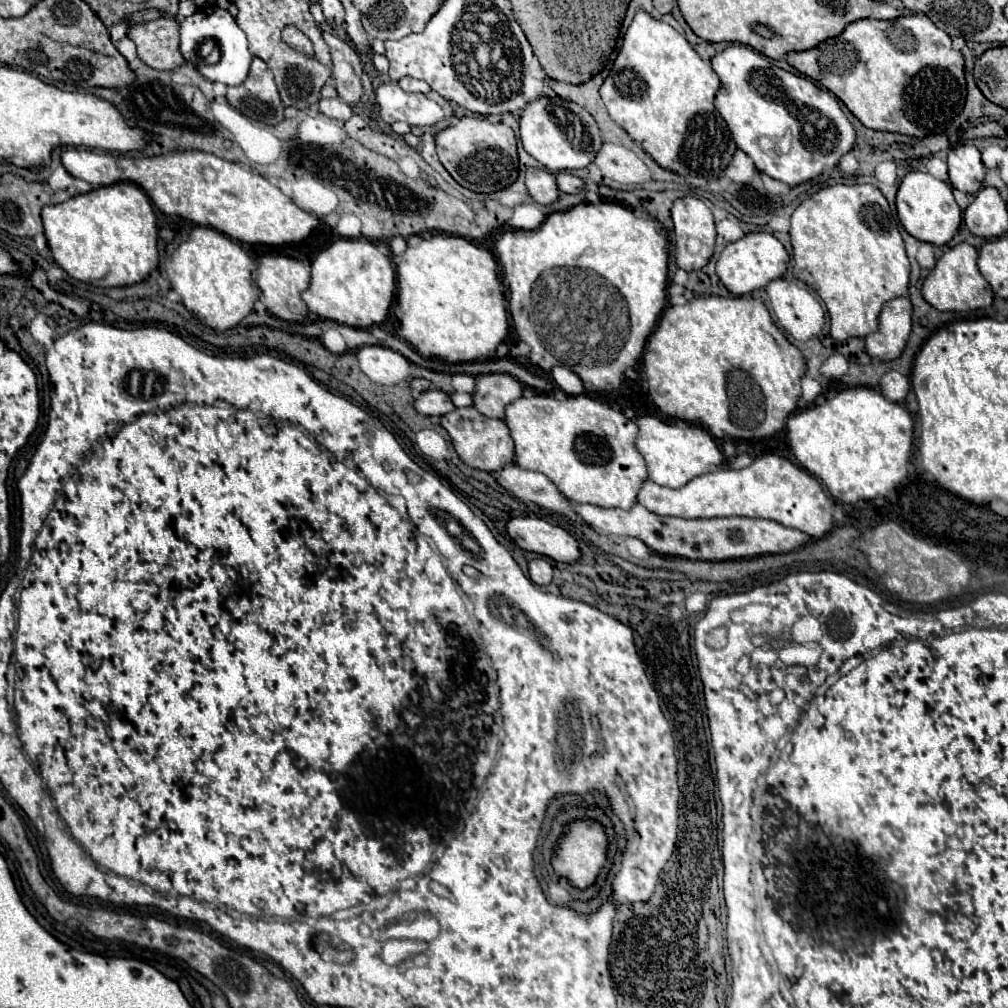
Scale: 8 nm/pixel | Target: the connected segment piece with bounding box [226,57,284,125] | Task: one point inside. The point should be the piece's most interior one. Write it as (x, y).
(257, 97)

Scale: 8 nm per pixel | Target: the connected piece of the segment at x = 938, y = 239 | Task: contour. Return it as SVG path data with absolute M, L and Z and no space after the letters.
M910 171L902 179L898 195L896 195L896 211L898 211L900 223L912 237L932 245L948 243L958 231L958 225L962 219L962 209L958 207L952 195L952 187L932 177L930 173L922 173L922 171Z

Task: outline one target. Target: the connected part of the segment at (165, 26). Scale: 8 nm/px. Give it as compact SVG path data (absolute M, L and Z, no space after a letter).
M156 19L144 25L136 25L128 31L128 37L138 47L138 57L152 69L178 69L184 57L178 49L180 23L176 19Z

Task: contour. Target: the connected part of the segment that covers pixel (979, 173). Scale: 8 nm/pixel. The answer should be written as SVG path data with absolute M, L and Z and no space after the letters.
M960 145L948 155L948 173L954 189L964 193L978 193L984 181L986 167L980 151L974 145Z

